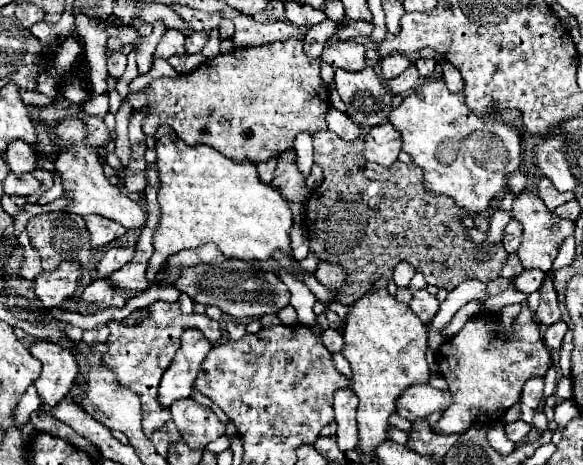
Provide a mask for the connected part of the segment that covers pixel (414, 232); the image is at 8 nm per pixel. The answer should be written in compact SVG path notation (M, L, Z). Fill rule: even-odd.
M330 130L315 133L313 144L314 162L322 168L324 182L306 200L306 228L310 234L310 250L320 256L320 260L340 262L348 270L348 284L338 292L338 302L350 304L362 298L376 280L390 280L392 268L402 260L420 270L426 278L426 284L434 284L436 288L446 290L456 288L464 280L490 282L498 278L504 262L508 260L508 252L504 250L504 246L498 244L490 252L490 258L486 262L480 260L482 244L470 240L468 228L462 224L462 218L470 216L470 212L466 208L460 208L448 196L424 190L424 174L420 166L394 162L394 166L382 168L378 164L370 164L364 158L364 138L346 142Z

